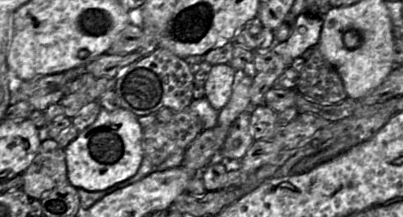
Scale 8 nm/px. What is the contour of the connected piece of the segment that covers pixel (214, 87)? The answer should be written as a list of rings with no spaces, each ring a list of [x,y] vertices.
[[[229,64],[208,66],[204,84],[205,98],[218,111],[228,103],[232,95],[235,72]]]

